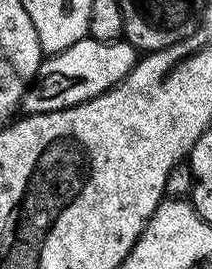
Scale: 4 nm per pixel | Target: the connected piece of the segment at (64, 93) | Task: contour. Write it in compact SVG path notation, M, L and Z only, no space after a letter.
M89 36L81 38L59 54L43 57L40 68L22 96L21 113L47 114L84 104L108 92L118 82L123 82L134 67L135 61L136 51L131 42L101 42Z

